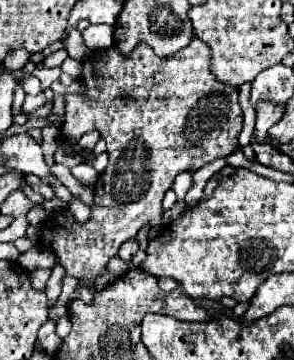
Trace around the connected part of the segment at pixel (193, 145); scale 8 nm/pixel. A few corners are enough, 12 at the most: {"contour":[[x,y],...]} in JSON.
{"contour":[[197,37],[83,61],[61,133],[109,165],[87,223],[47,217],[69,277],[161,225],[183,171],[239,147],[239,91]]}

